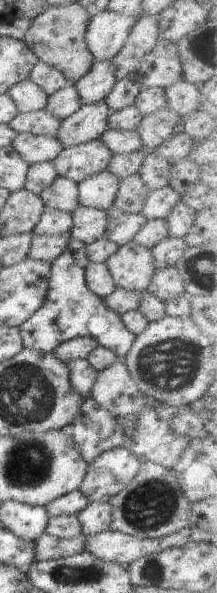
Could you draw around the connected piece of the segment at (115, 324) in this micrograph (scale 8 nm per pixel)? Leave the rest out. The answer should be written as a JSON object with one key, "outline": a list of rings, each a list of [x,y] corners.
{"outline":[[[69,236],[67,250],[52,262],[49,290],[44,305],[19,328],[23,347],[52,353],[60,344],[77,337],[93,337],[103,348],[124,359],[137,338],[126,329],[120,315],[109,310],[102,299],[95,296],[85,282],[85,269],[89,264],[86,245]]]}

